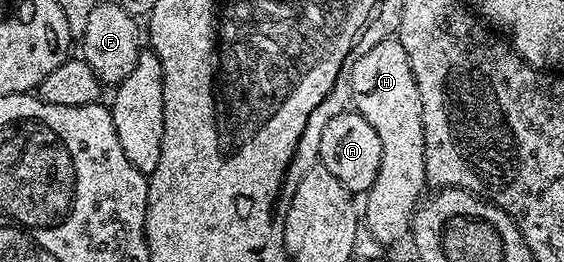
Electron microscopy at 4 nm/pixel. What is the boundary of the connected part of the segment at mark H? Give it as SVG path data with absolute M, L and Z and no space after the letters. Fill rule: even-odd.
M380 38L373 44L376 44L373 48L366 49L360 57L357 55L351 61L352 73L348 80L346 76L346 84L352 89L352 108L362 114L370 126L374 126L382 142L382 166L378 170L378 178L374 178L374 186L367 190L368 201L364 208L362 204L362 220L374 238L385 246L391 246L395 240L409 235L412 216L425 195L422 102L418 98L410 58L406 58L406 50L402 50L399 38Z

